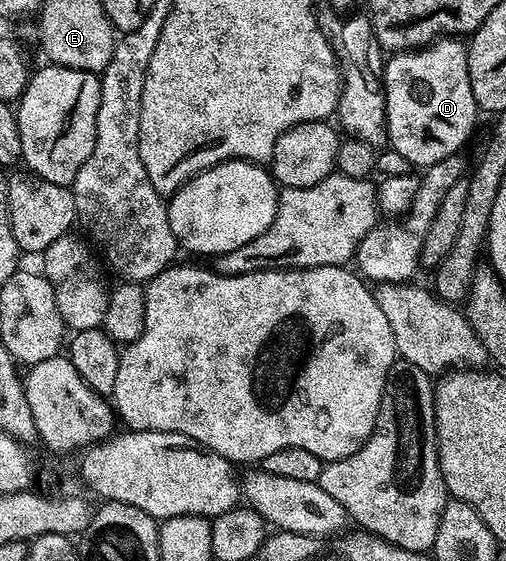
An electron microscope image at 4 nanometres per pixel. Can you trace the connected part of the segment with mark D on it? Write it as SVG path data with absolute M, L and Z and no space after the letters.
M442 37L434 39L432 43L411 51L402 51L393 53L384 60L383 63L383 86L385 89L385 133L387 143L390 148L399 153L403 153L403 157L407 157L407 161L414 167L420 169L428 169L434 167L439 161L443 161L447 157L458 154L462 150L461 146L469 139L469 134L473 131L473 126L477 123L477 115L479 116L479 108L475 101L475 93L471 93L471 77L467 69L467 57L469 52L466 44L457 37Z

